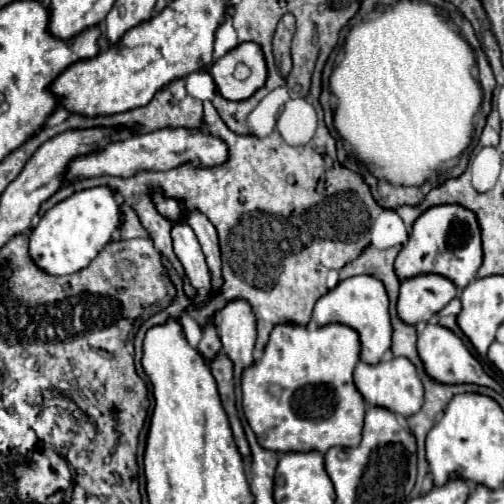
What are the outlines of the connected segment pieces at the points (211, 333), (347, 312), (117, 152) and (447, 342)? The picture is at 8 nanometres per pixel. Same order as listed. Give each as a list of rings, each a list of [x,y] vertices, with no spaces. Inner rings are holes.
[[[209,322],[205,328],[203,328],[203,338],[201,338],[201,344],[199,344],[199,354],[209,362],[213,360],[213,356],[217,356],[217,352],[221,352],[221,340],[217,336],[217,330],[215,330],[215,324]]]
[[[363,274],[363,276],[351,276],[341,280],[331,292],[321,296],[313,310],[313,320],[317,324],[329,324],[329,322],[341,322],[359,332],[361,338],[361,360],[367,364],[377,364],[387,350],[391,348],[391,316],[389,316],[389,296],[385,292],[385,286],[377,276]]]
[[[161,128],[157,132],[147,132],[147,134],[131,134],[125,136],[123,140],[109,142],[103,150],[91,152],[83,158],[75,158],[69,164],[67,170],[67,180],[75,182],[79,178],[89,178],[89,176],[131,176],[139,170],[171,170],[179,168],[183,164],[189,164],[193,168],[217,168],[221,164],[229,162],[229,146],[213,136],[209,130],[203,128]]]
[[[427,324],[417,336],[417,350],[419,350],[419,356],[421,356],[423,364],[425,364],[427,374],[431,378],[435,378],[437,382],[447,382],[447,384],[471,382],[471,384],[479,384],[479,386],[489,386],[489,388],[501,390],[501,386],[489,374],[485,374],[485,370],[481,368],[479,360],[469,352],[469,348],[463,344],[463,340],[453,330],[449,330],[447,326]]]

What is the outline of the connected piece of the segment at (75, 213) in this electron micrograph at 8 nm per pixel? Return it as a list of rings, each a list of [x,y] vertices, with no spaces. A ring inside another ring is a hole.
[[[109,186],[81,190],[43,214],[29,236],[29,254],[35,264],[49,274],[73,274],[89,266],[89,262],[111,242],[111,236],[119,226],[121,204],[115,198],[115,190]]]

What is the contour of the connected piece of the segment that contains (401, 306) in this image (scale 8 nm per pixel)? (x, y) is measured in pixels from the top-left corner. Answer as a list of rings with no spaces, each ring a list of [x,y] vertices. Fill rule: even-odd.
[[[421,274],[421,276],[413,276],[401,282],[401,294],[399,294],[399,302],[397,302],[397,312],[401,316],[403,322],[407,324],[419,324],[423,320],[429,320],[433,314],[437,314],[451,298],[457,296],[457,286],[441,276],[441,274]]]

